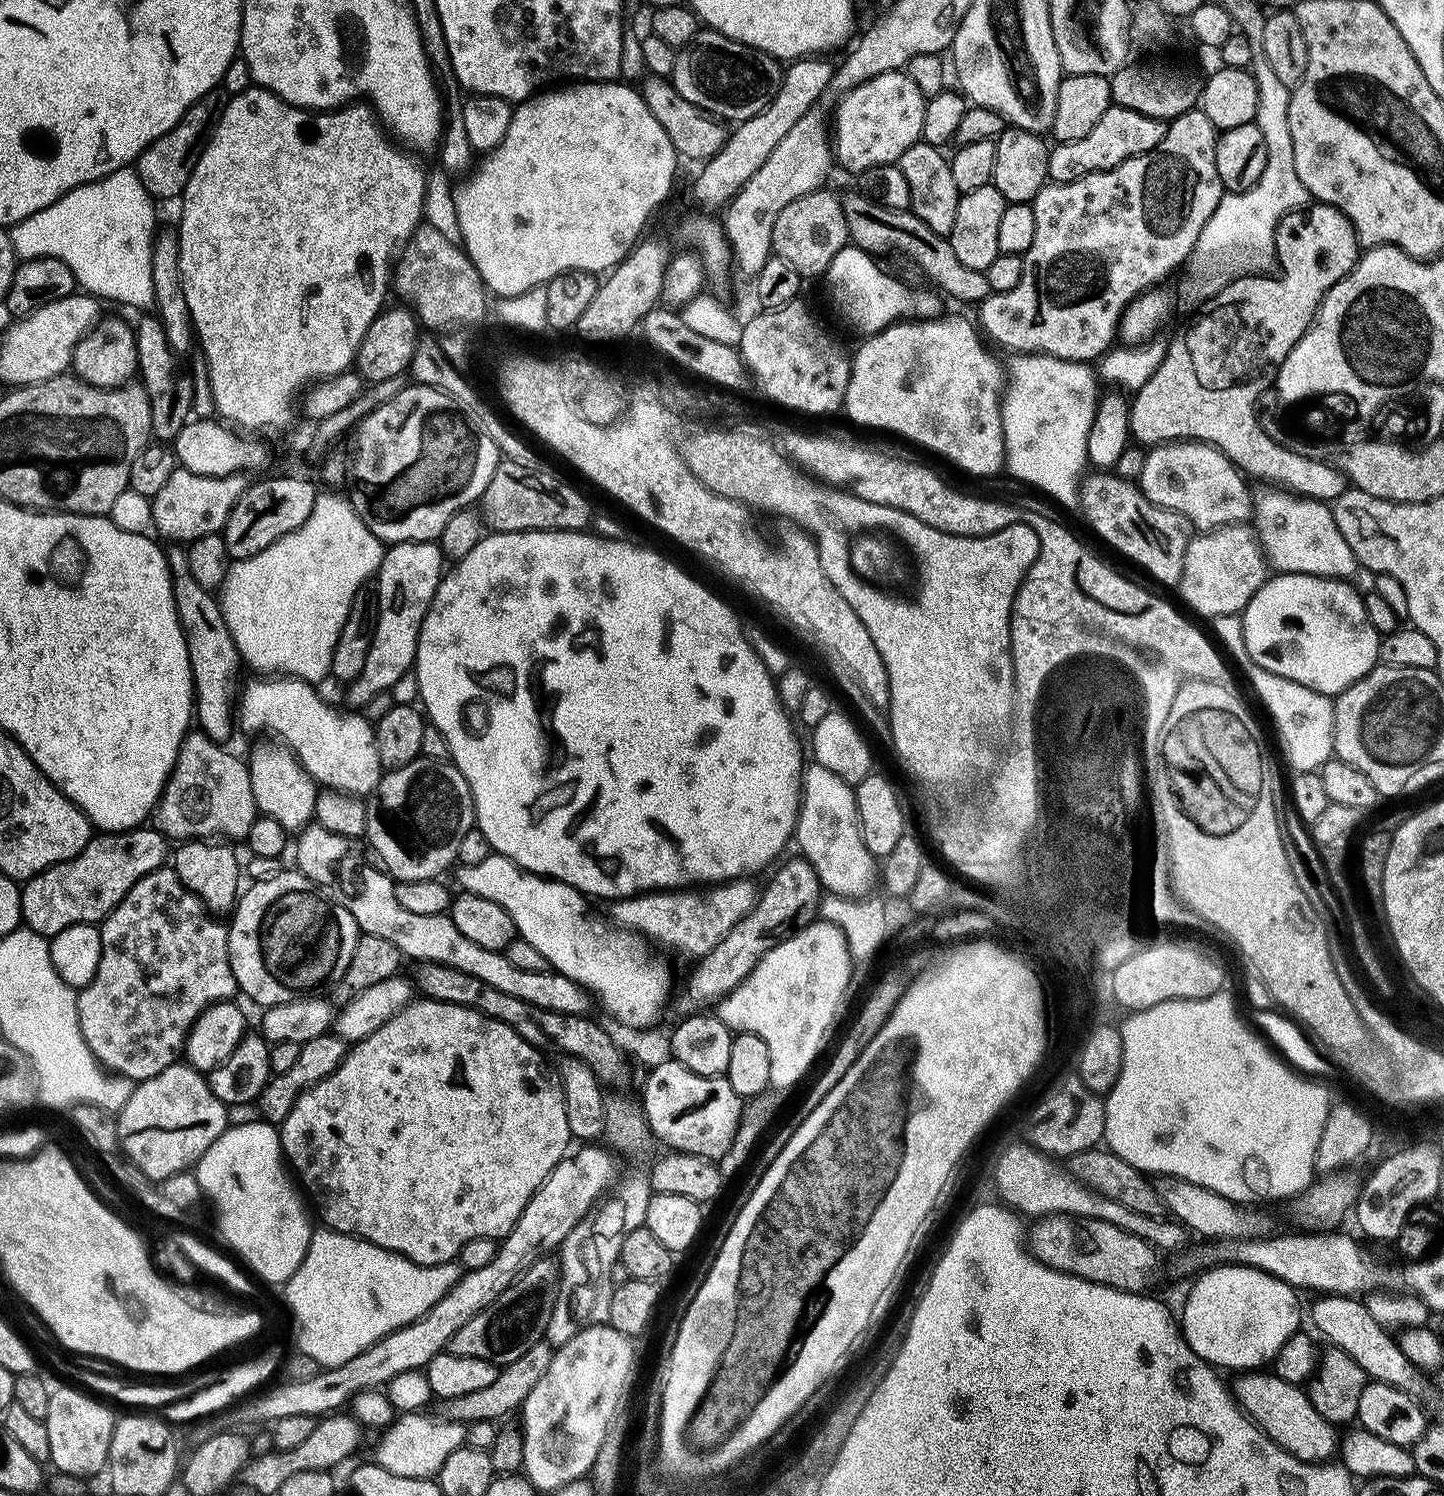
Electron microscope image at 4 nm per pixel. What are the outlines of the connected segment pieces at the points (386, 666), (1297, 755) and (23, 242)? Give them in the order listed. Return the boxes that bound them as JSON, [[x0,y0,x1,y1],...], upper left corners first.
[[347,540,446,710],[1248,663,1334,773],[11,168,156,310]]

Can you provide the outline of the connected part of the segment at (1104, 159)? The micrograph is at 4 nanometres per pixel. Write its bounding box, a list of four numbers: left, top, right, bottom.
[1048,103,1165,184]

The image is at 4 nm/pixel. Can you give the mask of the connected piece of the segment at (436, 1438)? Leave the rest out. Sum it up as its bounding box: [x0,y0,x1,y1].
[375,1411,465,1480]

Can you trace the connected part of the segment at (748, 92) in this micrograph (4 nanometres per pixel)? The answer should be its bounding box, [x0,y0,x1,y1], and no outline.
[670,30,763,121]

